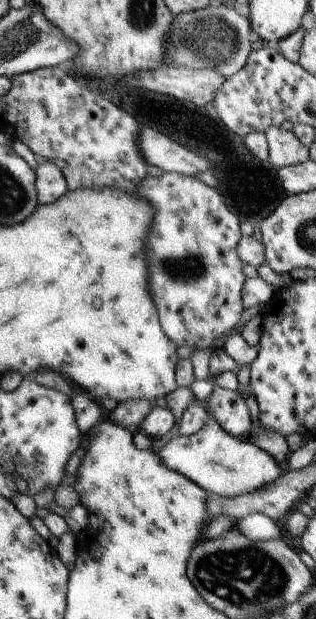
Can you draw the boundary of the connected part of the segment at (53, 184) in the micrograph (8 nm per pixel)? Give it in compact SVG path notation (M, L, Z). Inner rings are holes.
M49 160L38 164L35 169L35 194L38 204L56 201L67 190L67 185L59 169Z

